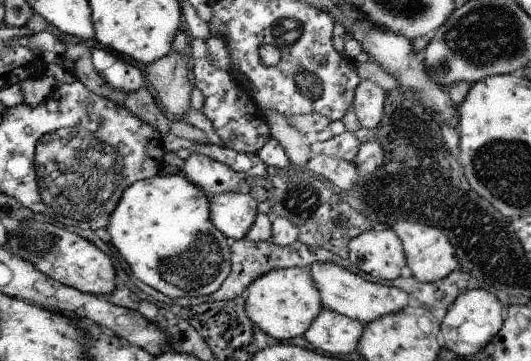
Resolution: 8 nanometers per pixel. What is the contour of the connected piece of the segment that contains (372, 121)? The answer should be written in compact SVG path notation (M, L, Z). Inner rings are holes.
M361 80L355 89L354 112L363 128L377 128L383 118L386 90L371 80Z

